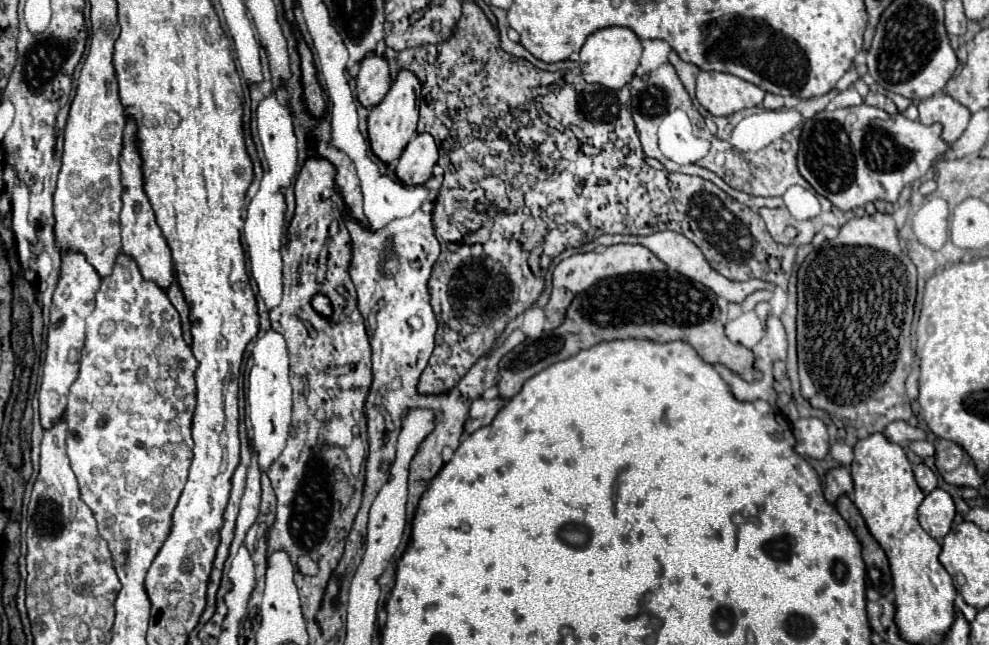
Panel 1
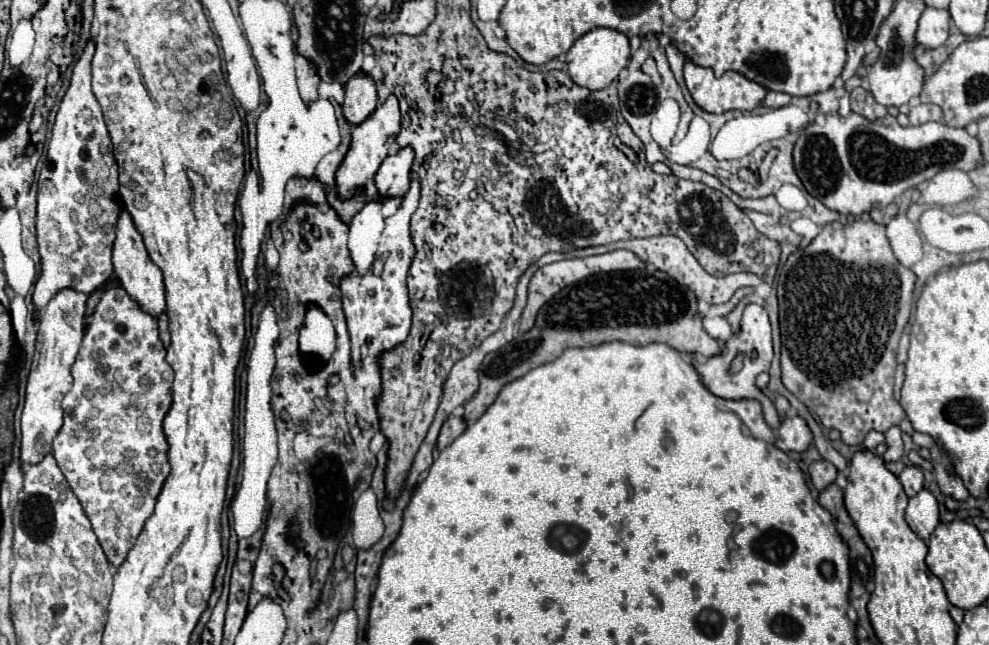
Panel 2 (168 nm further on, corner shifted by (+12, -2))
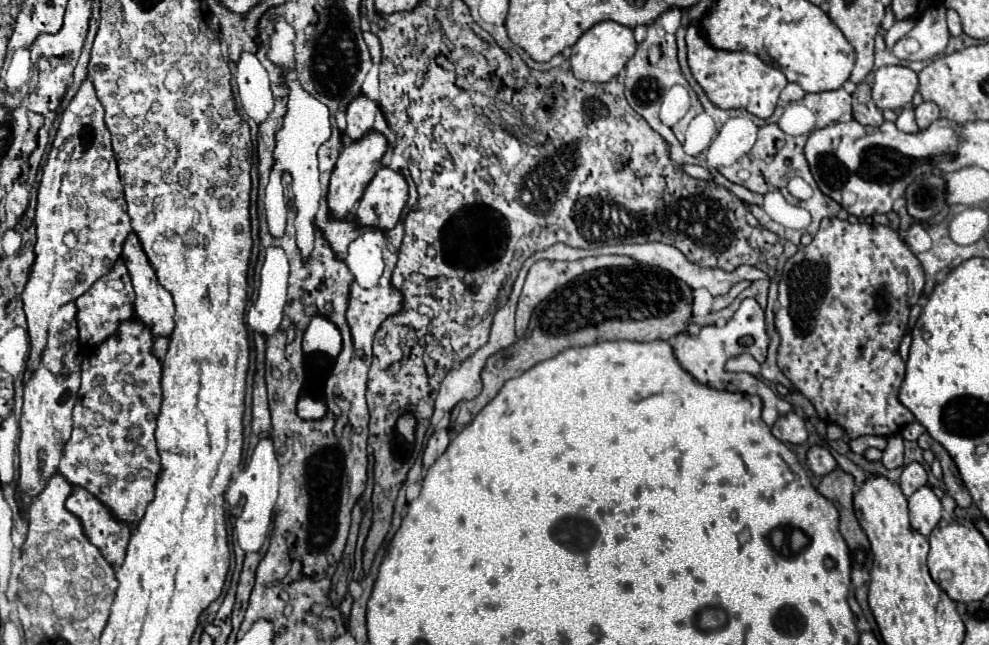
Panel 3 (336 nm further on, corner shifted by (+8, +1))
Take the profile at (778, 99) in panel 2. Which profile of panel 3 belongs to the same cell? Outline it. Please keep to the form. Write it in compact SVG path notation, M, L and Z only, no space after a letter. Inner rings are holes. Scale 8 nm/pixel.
M788 84L788 86L782 90L780 100L782 100L784 104L788 104L788 102L798 102L802 96L804 96L804 90L802 90L798 84Z

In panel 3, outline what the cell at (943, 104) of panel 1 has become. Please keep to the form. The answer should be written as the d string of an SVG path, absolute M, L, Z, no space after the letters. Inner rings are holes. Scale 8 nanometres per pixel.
M922 102L916 108L916 124L918 124L918 128L930 126L936 118L940 118L940 110L938 110L938 106L934 102Z

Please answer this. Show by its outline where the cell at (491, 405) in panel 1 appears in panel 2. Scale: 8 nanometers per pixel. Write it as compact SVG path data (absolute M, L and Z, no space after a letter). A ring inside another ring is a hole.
M450 417L450 419L442 425L442 429L440 429L440 435L438 435L438 441L436 441L436 449L442 451L444 447L448 447L464 429L466 429L464 419L460 419L460 417Z

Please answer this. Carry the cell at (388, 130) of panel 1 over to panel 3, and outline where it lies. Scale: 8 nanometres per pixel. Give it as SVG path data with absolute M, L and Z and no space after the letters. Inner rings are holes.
M370 130L366 136L362 136L356 142L350 142L342 150L342 154L340 154L340 158L338 158L336 166L334 166L334 172L330 176L330 188L328 188L328 206L330 206L334 218L346 218L354 210L354 204L364 194L366 186L370 184L376 170L380 168L380 160L384 156L386 148L388 148L386 136L382 132Z

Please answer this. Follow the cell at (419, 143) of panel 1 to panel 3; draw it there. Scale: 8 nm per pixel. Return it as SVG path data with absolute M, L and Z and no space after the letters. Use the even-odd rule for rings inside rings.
M382 166L360 200L356 220L360 222L360 226L390 230L400 220L406 202L408 182L402 172Z

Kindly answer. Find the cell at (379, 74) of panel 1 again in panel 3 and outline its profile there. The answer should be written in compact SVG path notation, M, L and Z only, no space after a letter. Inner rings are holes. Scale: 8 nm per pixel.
M364 94L354 98L346 110L346 122L348 122L346 136L350 140L360 140L366 132L370 132L374 128L376 110L378 110L376 102L366 98Z

